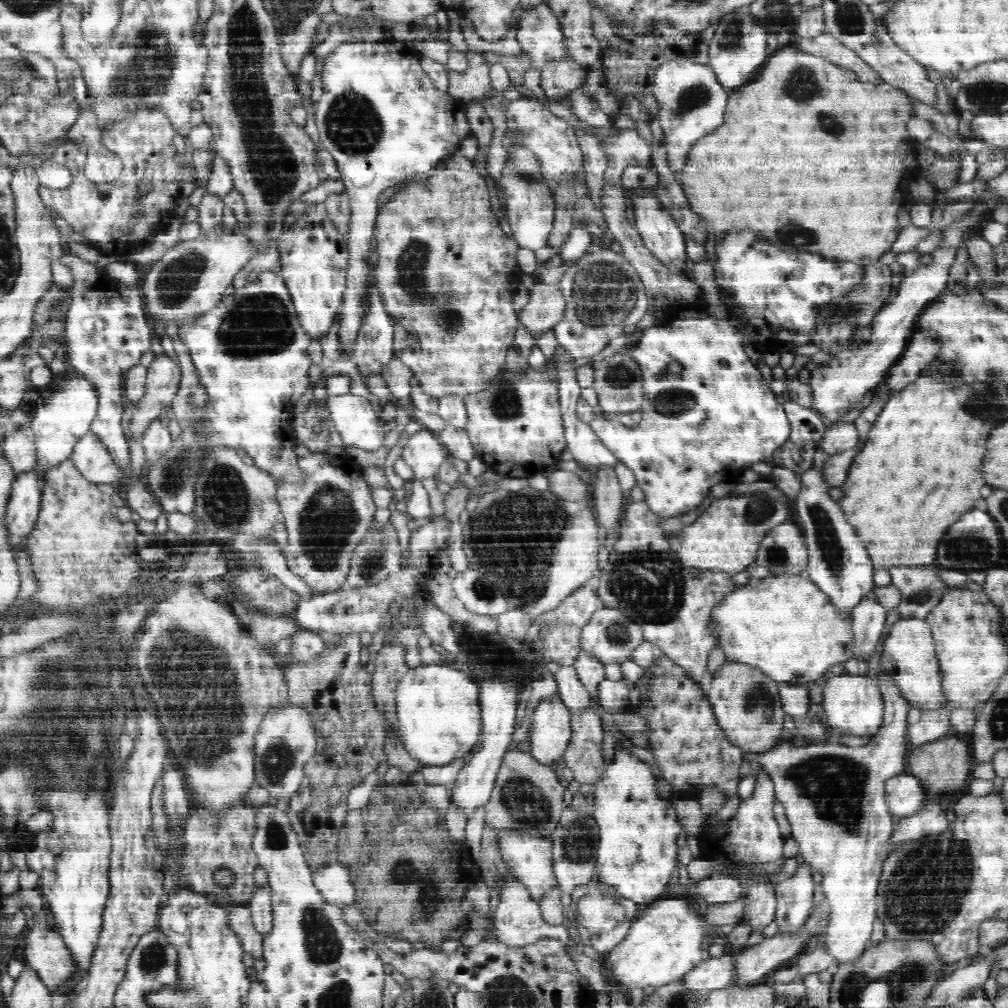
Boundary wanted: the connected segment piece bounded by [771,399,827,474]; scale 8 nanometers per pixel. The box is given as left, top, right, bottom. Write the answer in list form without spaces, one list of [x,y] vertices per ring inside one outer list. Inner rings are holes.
[[[785,399],[782,405],[791,424],[789,439],[776,448],[771,462],[776,462],[796,472],[811,471],[813,456],[824,434],[826,421],[791,399]]]

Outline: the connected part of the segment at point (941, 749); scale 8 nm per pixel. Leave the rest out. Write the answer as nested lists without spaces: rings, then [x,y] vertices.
[[[955,734],[938,738],[938,740],[910,750],[908,753],[910,756],[908,754],[905,756],[905,768],[920,781],[924,789],[924,796],[928,796],[928,798],[932,798],[932,794],[954,791],[971,779],[973,766],[969,745],[955,737]]]

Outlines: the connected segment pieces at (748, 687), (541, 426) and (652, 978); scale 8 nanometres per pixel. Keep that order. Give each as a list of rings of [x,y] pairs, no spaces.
[[[727,663],[715,674],[706,699],[728,742],[748,753],[763,753],[779,744],[788,717],[779,695],[779,685],[768,675],[744,664]]]
[[[561,347],[541,365],[526,364],[524,368],[500,368],[484,388],[466,392],[465,429],[474,457],[487,469],[508,478],[530,478],[557,467],[566,448],[563,409],[560,398],[562,366],[574,363]]]
[[[660,898],[660,902],[652,902],[652,906],[647,906],[642,912],[641,915],[634,919],[631,922],[631,927],[629,928],[629,933],[625,936],[622,942],[617,944],[612,950],[607,952],[604,956],[602,956],[606,962],[608,962],[608,970],[610,970],[610,974],[612,974],[612,978],[614,978],[614,982],[617,982],[616,988],[620,988],[623,991],[629,992],[632,988],[643,988],[646,987],[663,987],[664,985],[670,984],[671,982],[678,981],[682,978],[682,975],[686,974],[688,970],[692,970],[697,964],[700,964],[703,960],[710,958],[710,954],[708,953],[708,947],[711,945],[708,942],[704,935],[704,930],[709,932],[709,928],[705,926],[704,919],[702,916],[698,915],[698,911],[696,911],[694,907],[694,902],[686,902],[686,900],[682,898]]]

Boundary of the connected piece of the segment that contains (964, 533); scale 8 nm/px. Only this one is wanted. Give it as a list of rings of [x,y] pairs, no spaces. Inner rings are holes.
[[[972,508],[956,524],[952,524],[946,536],[942,537],[938,544],[938,558],[935,563],[948,570],[961,570],[966,573],[972,570],[986,572],[988,568],[998,566],[1002,552],[1004,552],[1004,540],[999,533],[997,522],[990,517],[988,512]],[[968,546],[974,546],[974,548],[968,548]]]

